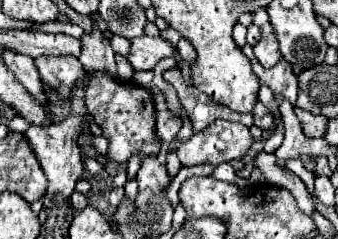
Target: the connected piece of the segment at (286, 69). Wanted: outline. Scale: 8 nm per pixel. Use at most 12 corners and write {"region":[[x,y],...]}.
{"region":[[281,60],[273,68],[251,62],[255,76],[291,104],[297,100],[297,74]]}

